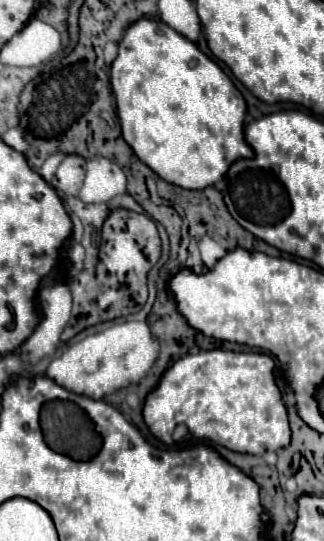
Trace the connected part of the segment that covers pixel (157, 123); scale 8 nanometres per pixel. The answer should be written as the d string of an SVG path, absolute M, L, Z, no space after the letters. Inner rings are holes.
M140 19L128 27L118 43L118 57L110 67L110 83L118 101L118 119L124 141L132 147L136 157L164 181L184 189L206 189L222 181L236 159L254 157L252 147L244 139L244 97L212 59L166 23ZM192 59L198 61L196 67L190 67Z

